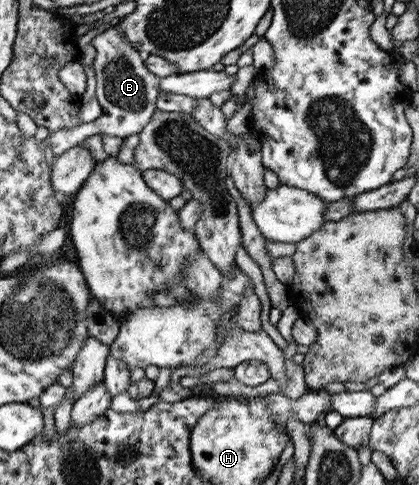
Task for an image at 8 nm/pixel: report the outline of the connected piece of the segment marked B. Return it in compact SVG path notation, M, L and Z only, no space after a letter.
M116 25L105 29L93 38L91 44L97 51L93 67L96 72L96 97L102 106L102 115L93 122L81 123L79 128L51 133L47 143L54 158L71 147L81 145L83 140L93 134L109 134L123 139L139 134L158 109L156 102L160 98L161 78L148 69L143 56L133 47L133 43L129 43L129 38L121 27Z

